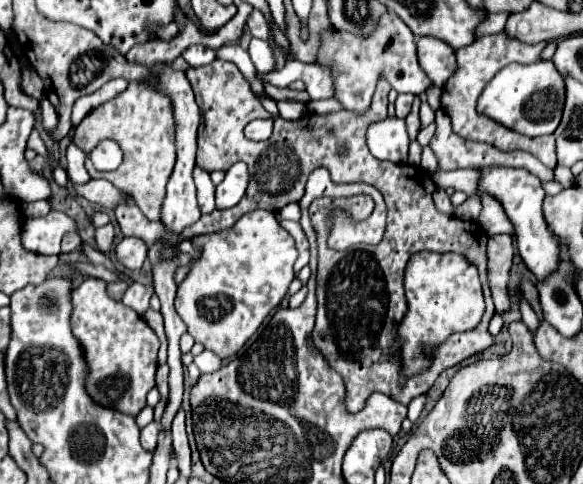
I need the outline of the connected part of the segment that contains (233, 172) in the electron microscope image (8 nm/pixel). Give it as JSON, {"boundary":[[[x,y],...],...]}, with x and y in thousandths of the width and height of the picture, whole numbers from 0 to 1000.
{"boundary":[[[403,337],[389,357],[383,378],[372,382],[372,432],[393,432],[413,415],[427,378],[424,341]]]}

